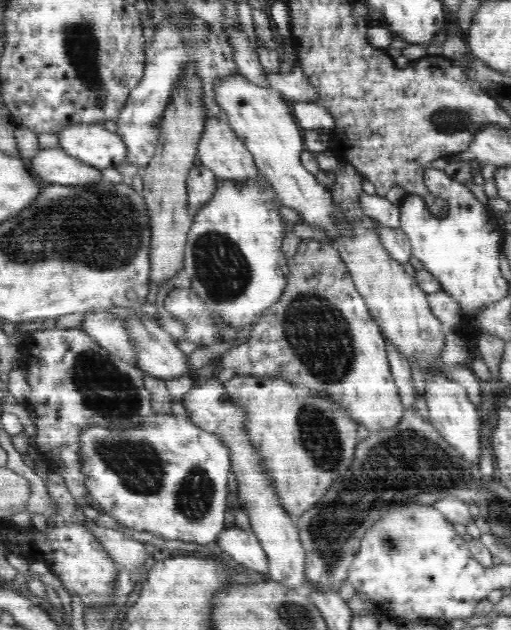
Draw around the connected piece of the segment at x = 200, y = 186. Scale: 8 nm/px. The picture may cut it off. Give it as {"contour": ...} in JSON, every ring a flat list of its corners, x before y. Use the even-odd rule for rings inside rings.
{"contour":[[203,165,194,166,186,180,188,204,200,209,213,196,220,182,209,168]]}

